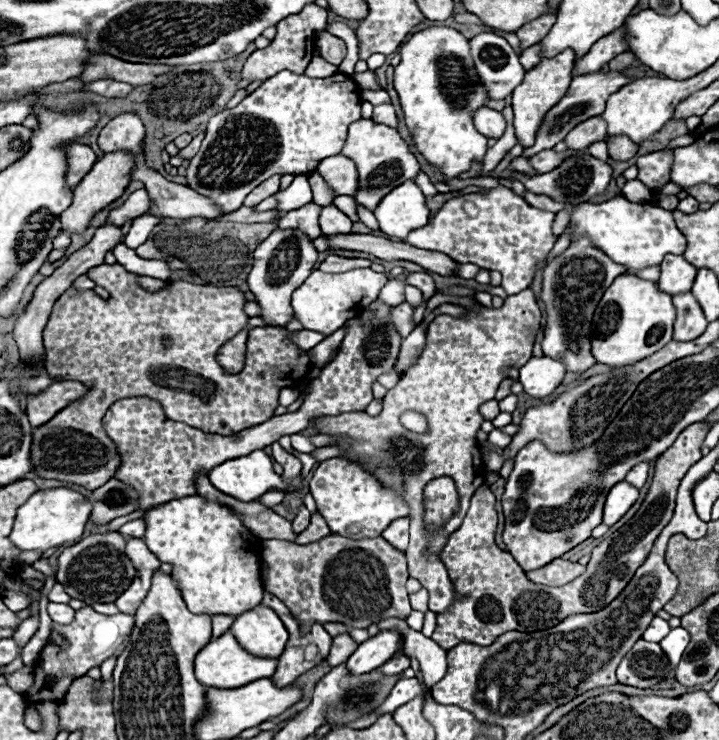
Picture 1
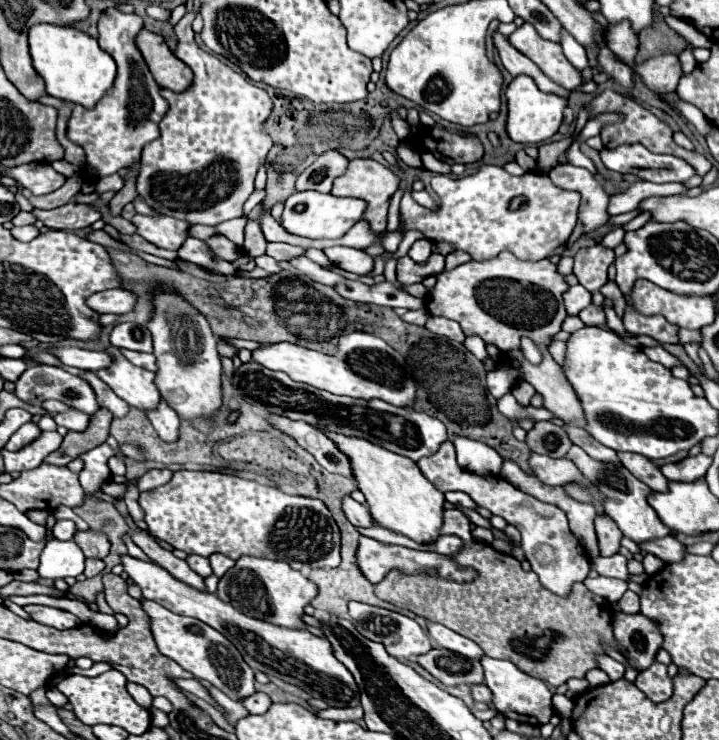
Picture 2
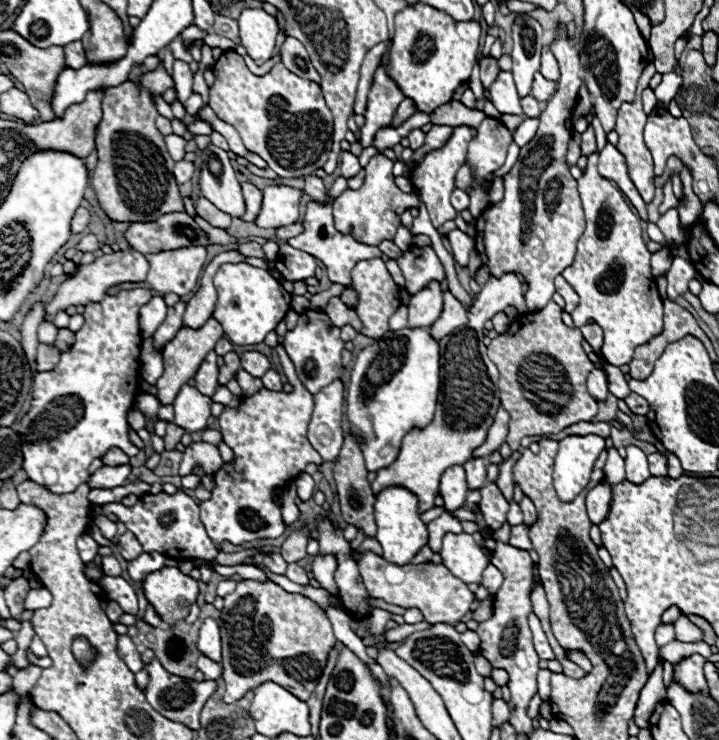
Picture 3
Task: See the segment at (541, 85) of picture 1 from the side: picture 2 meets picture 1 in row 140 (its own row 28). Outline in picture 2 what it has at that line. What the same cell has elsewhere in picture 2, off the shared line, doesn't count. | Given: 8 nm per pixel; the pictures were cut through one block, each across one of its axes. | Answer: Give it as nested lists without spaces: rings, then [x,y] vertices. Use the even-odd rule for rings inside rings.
[[[522,24],[514,34],[510,34],[508,42],[518,52],[528,56],[556,84],[560,84],[568,90],[576,90],[584,82],[580,70],[576,70],[566,60],[562,46],[556,44],[556,42],[542,40],[530,24]]]

